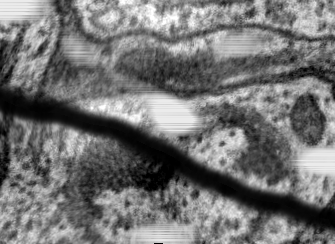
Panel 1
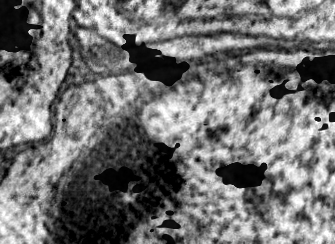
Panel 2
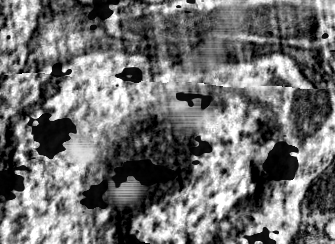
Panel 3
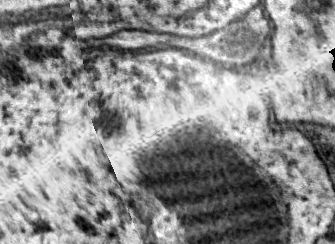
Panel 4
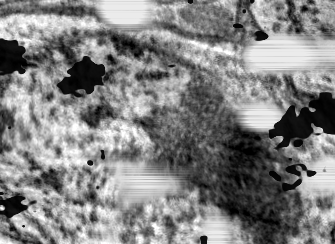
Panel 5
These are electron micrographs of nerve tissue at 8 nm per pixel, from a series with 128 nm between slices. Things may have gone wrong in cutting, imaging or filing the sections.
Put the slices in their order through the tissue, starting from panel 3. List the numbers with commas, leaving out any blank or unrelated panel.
3, 1, 5, 2, 4

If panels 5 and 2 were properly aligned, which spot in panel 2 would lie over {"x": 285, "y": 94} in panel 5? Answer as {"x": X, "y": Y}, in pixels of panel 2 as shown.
{"x": 50, "y": 148}

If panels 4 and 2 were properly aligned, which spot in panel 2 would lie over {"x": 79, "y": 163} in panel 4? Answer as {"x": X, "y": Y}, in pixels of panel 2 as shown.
{"x": 224, "y": 200}

